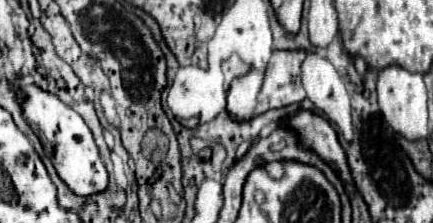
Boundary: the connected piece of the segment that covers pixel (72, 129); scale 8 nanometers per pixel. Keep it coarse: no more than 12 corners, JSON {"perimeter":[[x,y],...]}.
{"perimeter":[[36,85],[18,89],[28,125],[74,195],[108,189],[84,119]]}

